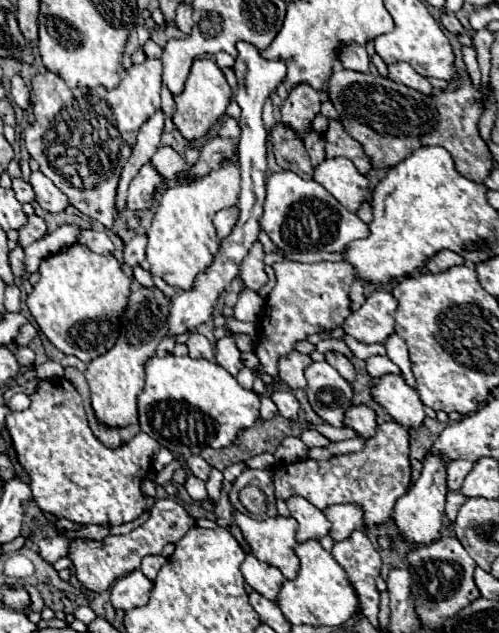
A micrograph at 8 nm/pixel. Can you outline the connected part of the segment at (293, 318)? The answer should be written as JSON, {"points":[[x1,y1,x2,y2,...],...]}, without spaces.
{"points":[[276,262,276,286,266,296,266,312,260,320,258,346,254,350,260,368,256,376,268,374,278,378,278,360,288,356,296,342,310,334,332,330,350,316,350,286,356,278,356,270,348,262]]}

